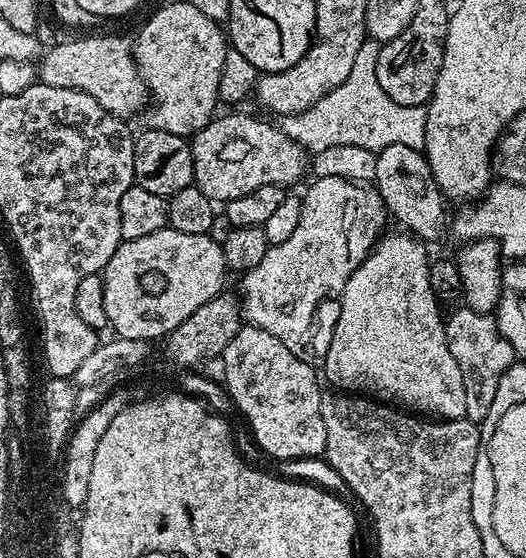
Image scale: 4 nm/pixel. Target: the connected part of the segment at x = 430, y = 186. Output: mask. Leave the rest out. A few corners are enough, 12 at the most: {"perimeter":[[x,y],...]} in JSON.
{"perimeter":[[388,146],[373,157],[387,213],[425,243],[448,228],[425,155]]}

